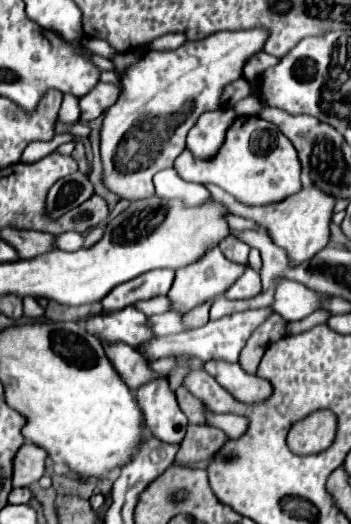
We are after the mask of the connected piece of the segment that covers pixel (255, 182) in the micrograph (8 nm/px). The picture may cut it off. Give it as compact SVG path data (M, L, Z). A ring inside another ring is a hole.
M237 116L227 132L221 152L213 156L213 160L197 160L185 150L175 160L175 170L187 182L217 184L249 206L279 202L301 190L301 164L293 144L275 124L257 116Z

